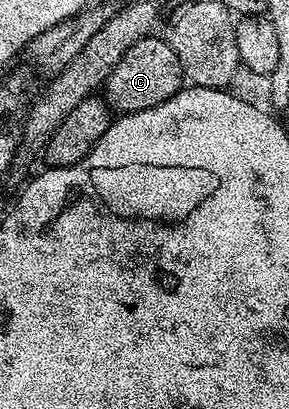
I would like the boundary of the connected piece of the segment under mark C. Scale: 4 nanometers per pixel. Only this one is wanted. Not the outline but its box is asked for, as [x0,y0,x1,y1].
[102,36,182,115]

